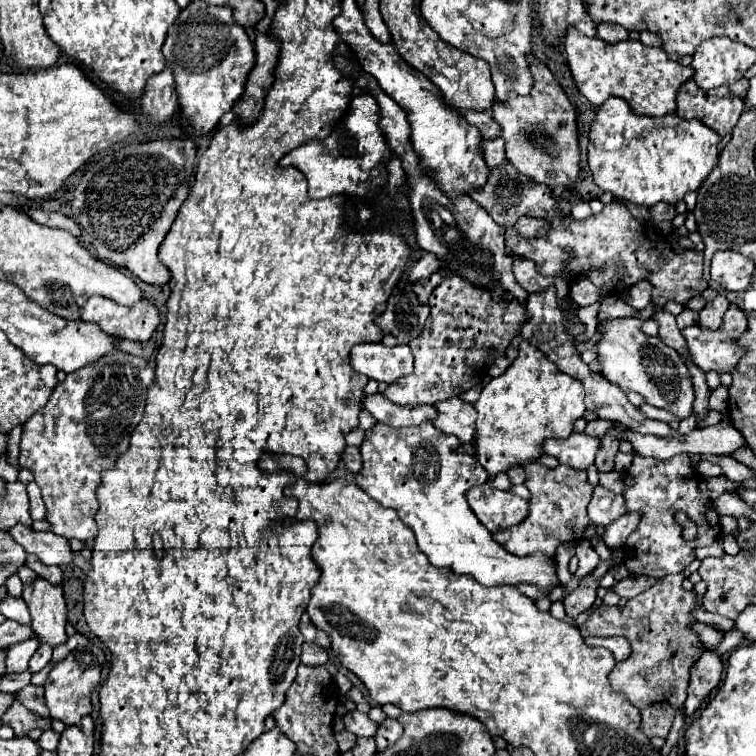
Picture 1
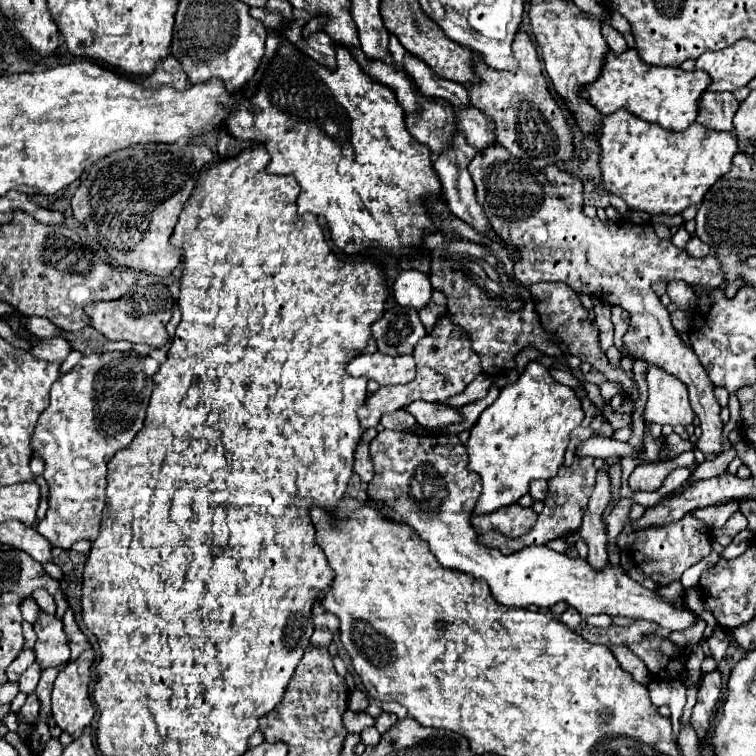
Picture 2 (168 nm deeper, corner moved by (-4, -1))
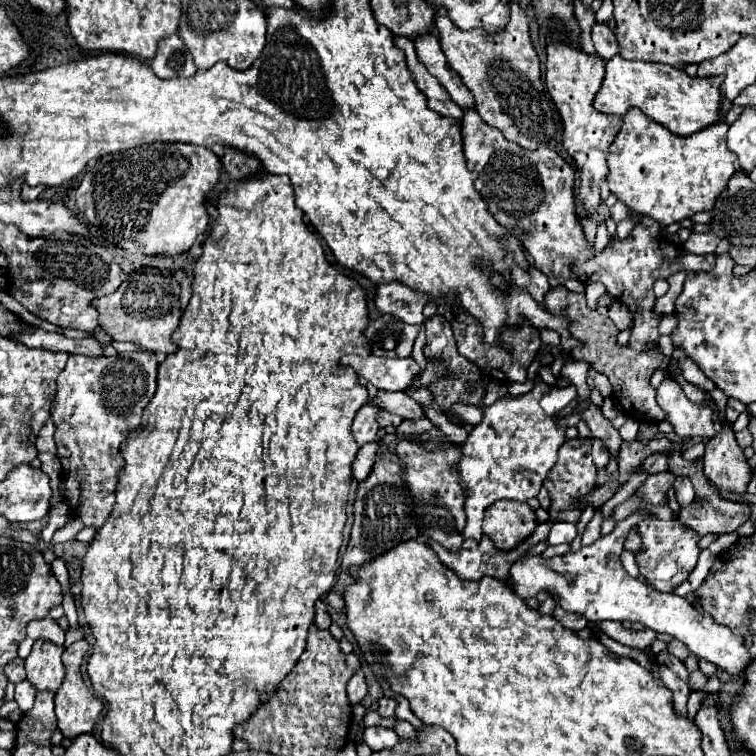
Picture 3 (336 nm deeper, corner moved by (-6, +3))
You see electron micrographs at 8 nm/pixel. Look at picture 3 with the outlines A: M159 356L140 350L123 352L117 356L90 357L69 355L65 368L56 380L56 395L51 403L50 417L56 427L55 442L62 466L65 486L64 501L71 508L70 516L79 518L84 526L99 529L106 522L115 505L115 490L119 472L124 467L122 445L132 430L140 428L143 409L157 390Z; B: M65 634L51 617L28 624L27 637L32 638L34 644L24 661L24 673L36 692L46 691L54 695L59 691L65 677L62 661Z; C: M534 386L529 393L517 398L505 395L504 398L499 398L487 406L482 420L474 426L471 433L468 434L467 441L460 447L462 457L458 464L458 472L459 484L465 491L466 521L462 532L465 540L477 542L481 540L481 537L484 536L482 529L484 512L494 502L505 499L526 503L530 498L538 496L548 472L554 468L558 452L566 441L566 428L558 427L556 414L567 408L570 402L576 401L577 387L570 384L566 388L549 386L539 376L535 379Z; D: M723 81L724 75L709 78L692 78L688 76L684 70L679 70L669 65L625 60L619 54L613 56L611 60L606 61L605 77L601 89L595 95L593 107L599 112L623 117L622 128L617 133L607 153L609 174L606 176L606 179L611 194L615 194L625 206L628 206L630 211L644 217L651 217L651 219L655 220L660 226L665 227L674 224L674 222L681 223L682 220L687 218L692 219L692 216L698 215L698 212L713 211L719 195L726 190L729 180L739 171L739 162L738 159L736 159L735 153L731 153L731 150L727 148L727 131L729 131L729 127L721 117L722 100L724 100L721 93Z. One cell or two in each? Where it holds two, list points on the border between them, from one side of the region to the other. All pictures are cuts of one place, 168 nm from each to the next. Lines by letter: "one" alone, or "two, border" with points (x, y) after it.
A: one
B: two, border (34, 641), (44, 639), (63, 647)
C: one
D: two, border (623, 117), (636, 107), (649, 118), (681, 136), (691, 135), (722, 120)

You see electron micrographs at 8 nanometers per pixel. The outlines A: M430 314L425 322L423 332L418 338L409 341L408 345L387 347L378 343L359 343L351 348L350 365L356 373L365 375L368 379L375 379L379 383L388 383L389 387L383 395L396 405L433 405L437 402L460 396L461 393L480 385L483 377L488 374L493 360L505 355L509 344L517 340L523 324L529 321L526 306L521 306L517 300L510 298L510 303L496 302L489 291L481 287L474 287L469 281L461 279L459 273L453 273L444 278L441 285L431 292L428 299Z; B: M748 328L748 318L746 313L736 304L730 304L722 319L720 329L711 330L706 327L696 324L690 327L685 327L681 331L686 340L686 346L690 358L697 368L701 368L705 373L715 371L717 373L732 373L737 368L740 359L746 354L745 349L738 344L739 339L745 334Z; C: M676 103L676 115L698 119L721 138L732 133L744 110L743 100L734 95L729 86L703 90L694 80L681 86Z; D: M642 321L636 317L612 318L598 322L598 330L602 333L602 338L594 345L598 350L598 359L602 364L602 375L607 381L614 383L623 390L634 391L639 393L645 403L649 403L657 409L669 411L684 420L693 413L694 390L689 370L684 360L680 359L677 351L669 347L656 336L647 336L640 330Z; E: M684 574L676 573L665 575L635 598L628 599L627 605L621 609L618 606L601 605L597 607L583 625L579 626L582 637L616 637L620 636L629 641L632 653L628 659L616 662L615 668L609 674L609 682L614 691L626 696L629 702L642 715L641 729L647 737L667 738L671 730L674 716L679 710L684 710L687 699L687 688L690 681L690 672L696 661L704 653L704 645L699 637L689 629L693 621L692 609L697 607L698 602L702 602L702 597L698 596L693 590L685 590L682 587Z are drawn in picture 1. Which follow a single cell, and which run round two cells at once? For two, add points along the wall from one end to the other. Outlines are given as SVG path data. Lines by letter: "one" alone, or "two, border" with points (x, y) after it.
A: two, border (408, 345), (413, 355), (413, 369), (408, 375), (403, 375), (395, 382), (389, 384)
B: one
C: one
D: one
E: one

